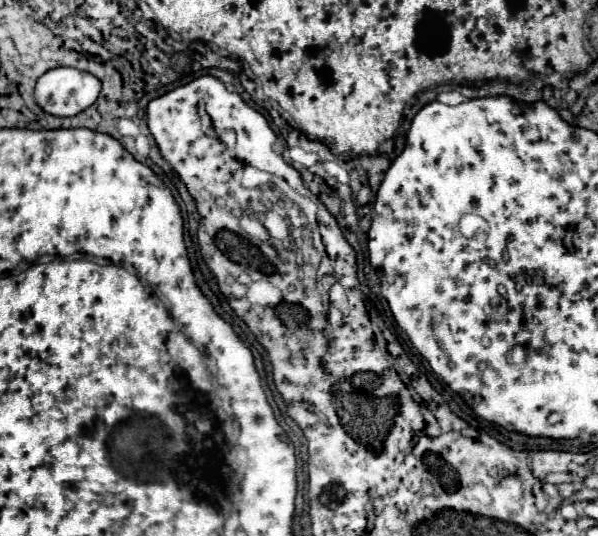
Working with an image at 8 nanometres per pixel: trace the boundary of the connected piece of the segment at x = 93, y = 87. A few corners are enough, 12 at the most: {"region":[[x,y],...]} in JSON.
{"region":[[73,67],[37,79],[35,101],[55,117],[91,107],[101,81]]}

